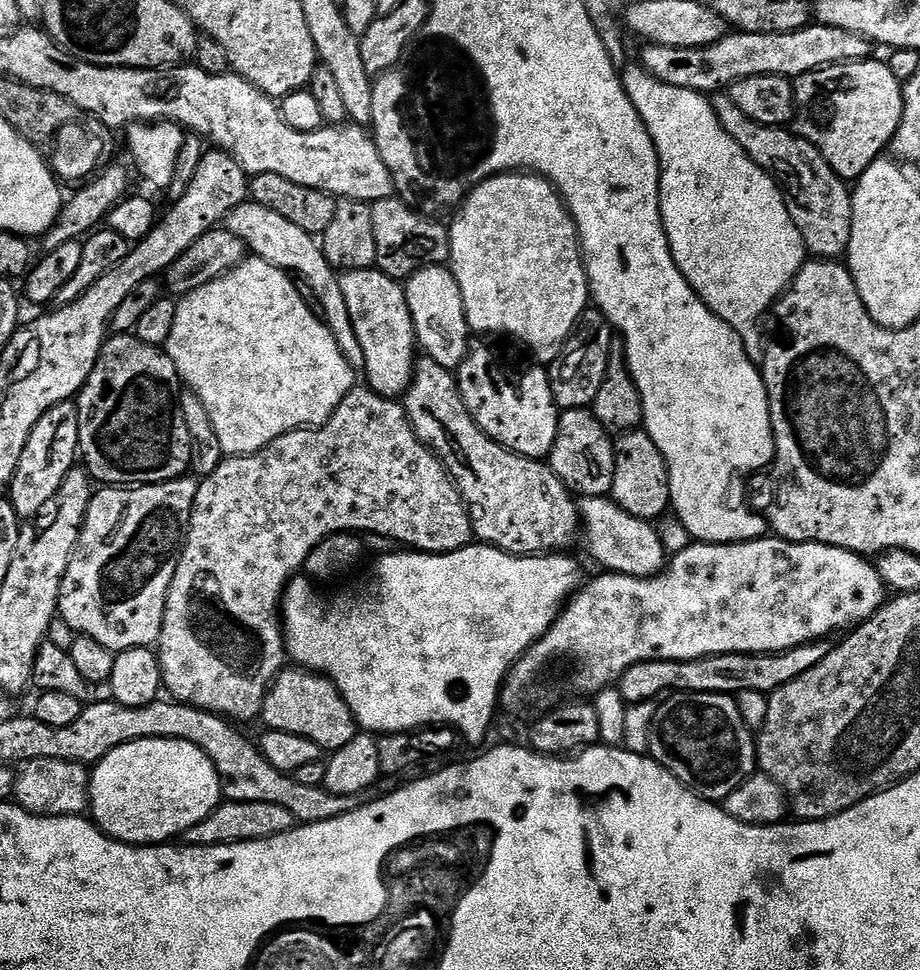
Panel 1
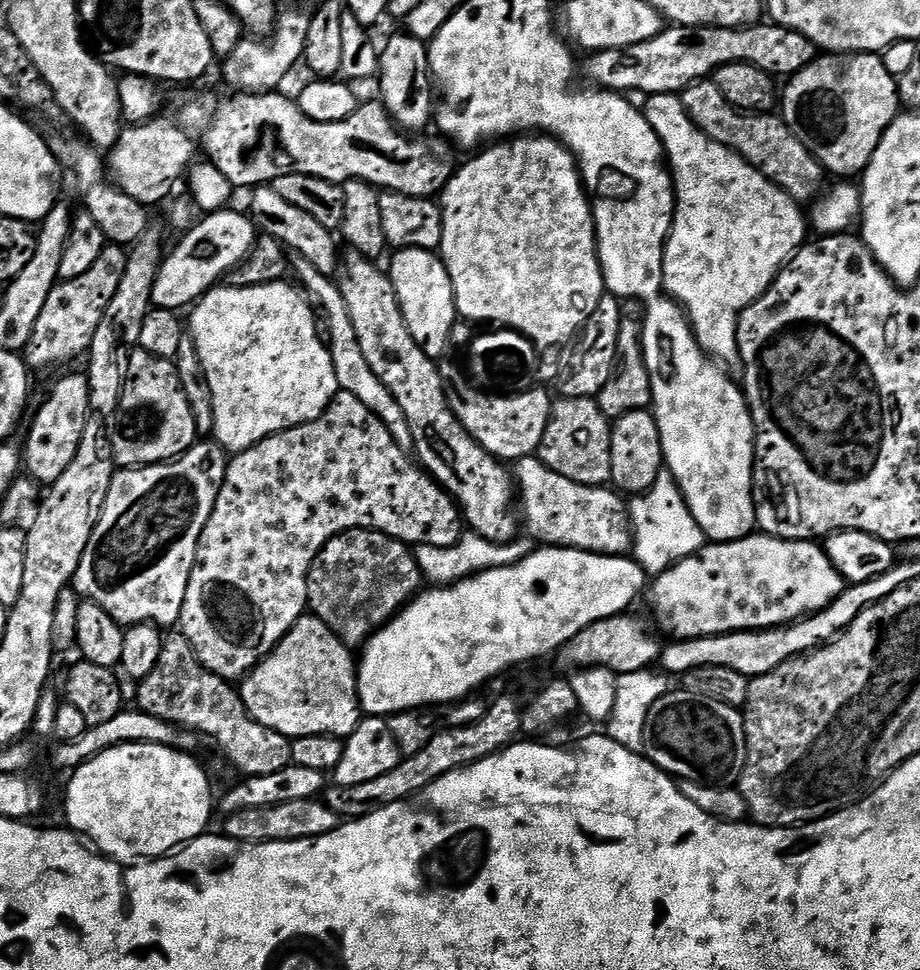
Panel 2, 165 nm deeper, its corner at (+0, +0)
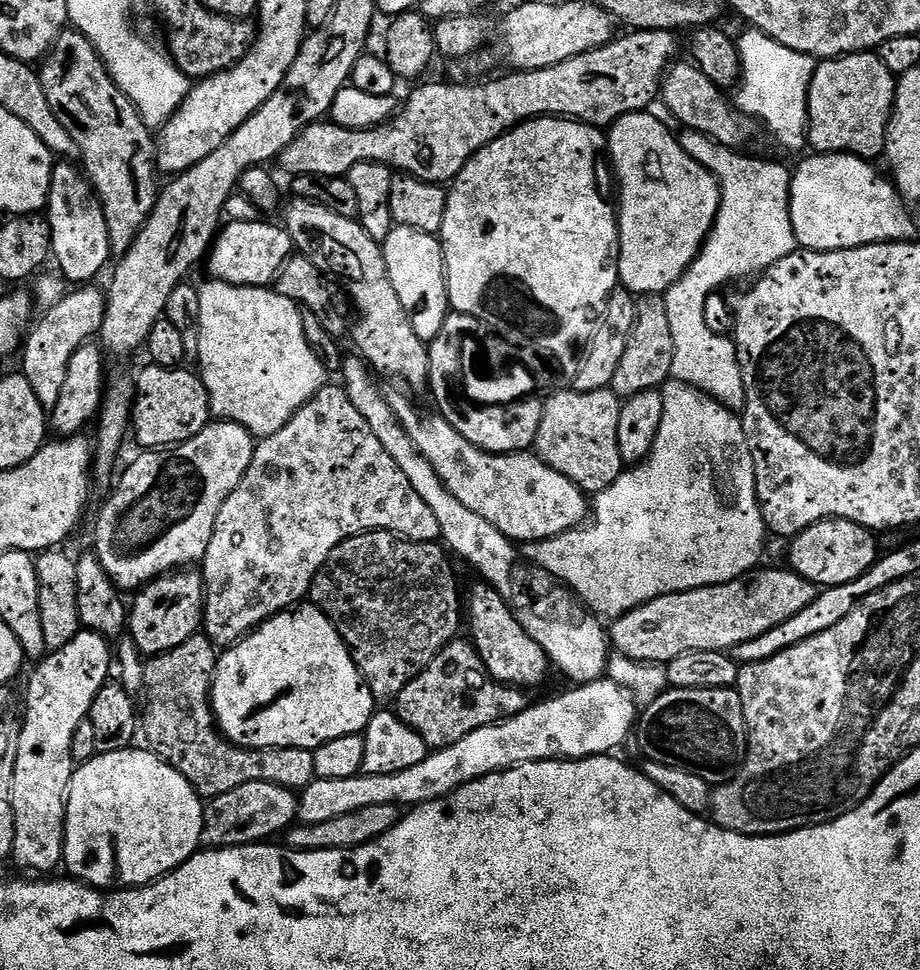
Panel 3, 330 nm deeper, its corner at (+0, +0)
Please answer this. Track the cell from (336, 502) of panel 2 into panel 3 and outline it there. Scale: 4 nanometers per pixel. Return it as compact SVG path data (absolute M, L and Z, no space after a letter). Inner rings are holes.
M328 382L278 434L263 437L257 443L246 474L234 494L226 498L222 510L218 510L218 522L214 522L214 534L202 561L206 593L203 635L217 649L231 648L272 616L299 605L311 593L314 578L326 558L342 541L363 532L395 532L405 540L440 540L438 518L434 518L430 506L406 482L398 462L382 450L382 442L374 438L366 418L350 402L348 391L339 383Z

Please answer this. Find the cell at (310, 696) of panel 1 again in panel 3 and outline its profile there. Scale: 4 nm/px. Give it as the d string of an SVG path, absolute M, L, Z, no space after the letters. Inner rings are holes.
M304 602L299 606L289 608L286 612L279 612L277 616L272 616L264 624L258 625L256 629L248 633L243 640L232 645L231 648L223 649L219 653L212 679L212 713L216 715L216 726L231 744L237 744L240 748L306 748L315 750L326 742L334 742L334 738L361 735L377 708L377 702L370 694L370 686L362 678L343 638L330 622L330 618L326 618L324 611L311 602Z

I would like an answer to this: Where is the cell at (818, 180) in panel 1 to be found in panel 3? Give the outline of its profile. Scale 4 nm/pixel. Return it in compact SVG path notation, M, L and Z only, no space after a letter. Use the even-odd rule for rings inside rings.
M676 62L665 71L664 79L660 81L659 99L664 100L668 112L678 123L690 132L706 134L714 142L718 142L727 148L743 149L743 144L752 140L752 117L744 115L731 99L728 100L725 93L702 70L691 62L680 64Z

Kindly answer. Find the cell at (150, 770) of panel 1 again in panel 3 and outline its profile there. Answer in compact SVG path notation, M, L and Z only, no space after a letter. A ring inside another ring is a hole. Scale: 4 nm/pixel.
M133 746L123 748L117 752L98 754L90 762L79 765L73 771L72 781L68 783L63 867L65 869L68 868L67 875L69 877L79 880L80 883L88 885L89 888L97 890L127 890L130 888L142 888L146 884L153 884L154 881L160 880L163 876L168 875L169 872L173 872L178 866L185 864L201 847L200 839L202 838L202 826L204 825L205 801L196 793L194 786L190 786L190 782L186 782L186 778L182 778L182 774L178 774L178 770L174 770L174 766L170 766L155 752L141 748Z

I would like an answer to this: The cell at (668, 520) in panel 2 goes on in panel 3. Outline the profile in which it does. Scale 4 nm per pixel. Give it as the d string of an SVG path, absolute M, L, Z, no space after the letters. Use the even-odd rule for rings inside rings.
M667 380L664 387L659 389L659 394L664 403L662 426L658 426L658 438L654 438L654 446L644 461L625 467L624 471L620 473L620 477L614 482L610 482L610 486L606 490L595 493L590 504L590 519L580 527L572 528L569 532L563 532L549 540L523 545L522 548L522 556L525 561L537 564L539 568L546 570L565 588L571 588L595 615L607 618L609 621L614 621L622 614L659 596L705 588L715 584L725 584L740 576L746 576L761 563L761 561L759 562L760 555L764 552L766 529L760 503L756 497L756 467L744 438L743 419L726 406L719 404L714 398L710 398L702 390L689 384L683 384L680 380Z

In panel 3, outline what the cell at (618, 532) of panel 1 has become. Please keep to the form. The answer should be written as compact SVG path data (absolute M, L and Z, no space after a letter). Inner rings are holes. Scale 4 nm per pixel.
M393 395L390 403L394 414L400 420L400 425L406 430L406 434L410 434L414 446L424 455L426 462L434 466L446 490L454 494L454 498L458 498L462 506L474 510L474 514L486 518L490 526L502 530L502 534L506 534L508 540L519 542L521 545L534 544L569 532L572 528L578 528L589 519L590 500L586 493L577 484L570 482L566 474L558 474L558 470L546 466L546 462L542 462L539 456L531 451L507 454L484 452L478 446L466 442L466 438L462 438L462 434L458 434L458 430L454 430L454 426L450 426L450 422L446 422L443 416L439 414L427 416L426 413L419 412L404 396Z

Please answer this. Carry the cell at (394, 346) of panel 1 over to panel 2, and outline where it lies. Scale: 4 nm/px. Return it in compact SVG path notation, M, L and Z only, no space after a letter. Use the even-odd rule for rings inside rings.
M271 186L257 187L251 196L250 215L263 235L278 238L285 248L306 258L306 262L310 262L310 266L314 266L314 270L318 270L318 274L329 278L337 275L342 264L342 252L341 249L336 249L337 237L334 235L333 229L322 226L322 222L317 222L316 219L310 218L310 214L298 210L298 206L286 202L278 194L278 190L274 190Z

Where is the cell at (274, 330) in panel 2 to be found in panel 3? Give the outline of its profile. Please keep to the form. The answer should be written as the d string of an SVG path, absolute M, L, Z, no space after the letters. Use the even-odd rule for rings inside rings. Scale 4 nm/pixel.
M209 279L208 285L200 288L200 301L202 302L202 314L200 315L200 323L198 325L200 333L198 334L198 375L203 380L208 397L210 398L210 406L212 407L212 416L216 420L229 420L235 424L241 424L246 431L252 433L253 437L263 438L278 434L278 430L282 430L286 426L286 422L290 422L290 418L296 411L306 403L310 398L314 398L314 394L318 394L318 390L322 390L326 383L326 371L315 352L307 341L306 334L303 332L303 318L301 309L290 298L282 298L282 294L278 294L275 290L268 288L243 288L242 286L234 286L227 284L221 280Z

